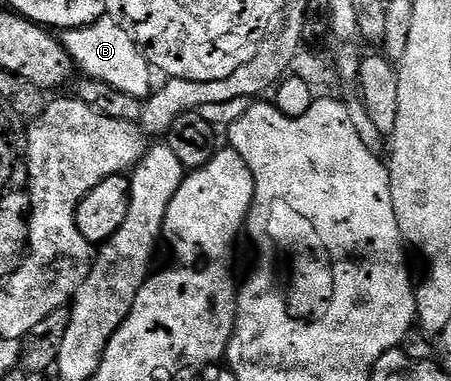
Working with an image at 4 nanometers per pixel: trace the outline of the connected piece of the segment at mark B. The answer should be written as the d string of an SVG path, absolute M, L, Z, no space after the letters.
M102 18L82 28L70 28L64 33L63 43L74 65L80 71L82 68L85 71L82 73L88 79L107 82L107 86L111 86L116 92L131 94L140 101L144 101L154 91L154 69L122 21Z

